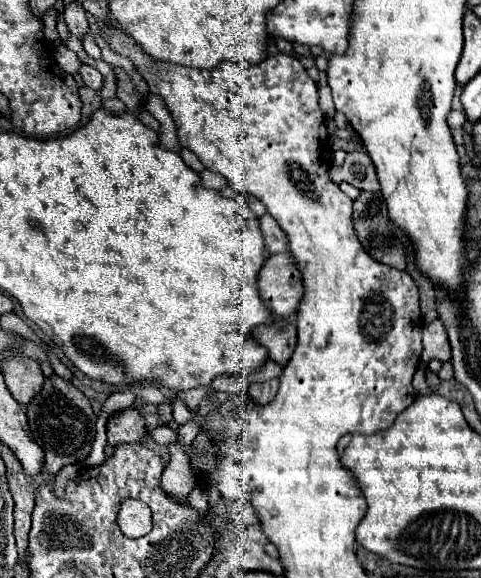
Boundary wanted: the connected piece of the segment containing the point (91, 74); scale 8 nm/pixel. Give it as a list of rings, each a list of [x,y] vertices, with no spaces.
[[[82,64],[82,68],[80,68],[80,76],[84,78],[86,86],[92,88],[92,90],[100,90],[102,84],[104,84],[104,76],[102,76],[96,68],[92,68],[92,66]]]

